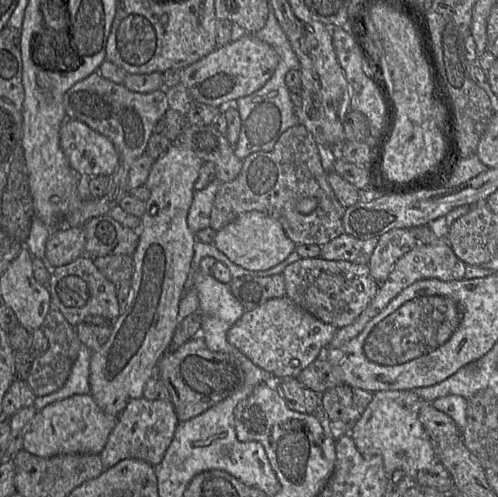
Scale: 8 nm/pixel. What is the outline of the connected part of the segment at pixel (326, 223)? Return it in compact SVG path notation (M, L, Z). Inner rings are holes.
M297 124L282 133L272 151L258 151L245 158L239 175L233 181L221 184L212 207L210 228L219 231L243 213L259 211L276 219L296 245L322 246L343 234L346 208L339 203L327 181L327 172L321 165L317 145L312 134L303 125ZM305 198L317 201L317 207L309 214L303 214L297 209L297 204Z

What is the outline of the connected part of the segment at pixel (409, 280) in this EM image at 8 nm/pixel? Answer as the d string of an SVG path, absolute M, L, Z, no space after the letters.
M439 239L436 243L425 245L418 243L412 250L404 254L393 266L386 281L368 305L368 307L356 318L356 320L343 328L337 330L335 336L325 349L340 348L350 340L358 336L365 326L405 288L422 279L439 279L442 281L459 281L464 279L466 264L454 253L451 245L446 239Z

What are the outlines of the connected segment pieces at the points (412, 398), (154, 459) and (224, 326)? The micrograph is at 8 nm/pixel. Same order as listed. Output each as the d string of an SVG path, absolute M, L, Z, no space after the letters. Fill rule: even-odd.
M413 391L376 392L361 417L351 425L350 436L357 449L365 457L382 458L387 480L397 469L415 480L420 471L439 461L436 446L419 420L422 402Z
M144 397L130 400L118 415L117 424L99 454L104 468L110 468L127 458L143 460L153 466L161 462L171 443L179 420L170 400L148 400Z
M201 270L195 272L194 278L190 277L189 274L185 283L185 292L193 287L198 293L200 303L199 310L196 312L200 312L202 318L201 333L199 335L211 351L229 354L240 362L240 359L237 357L238 349L228 342L227 332L241 318L246 310L233 296L230 285L219 282L212 275L205 274Z

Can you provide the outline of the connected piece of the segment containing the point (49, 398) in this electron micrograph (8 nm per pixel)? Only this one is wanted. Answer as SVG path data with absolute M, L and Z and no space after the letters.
M82 343L78 356L72 365L69 377L64 385L49 395L35 398L33 406L37 411L53 402L63 400L73 395L90 393L91 353L92 352Z

